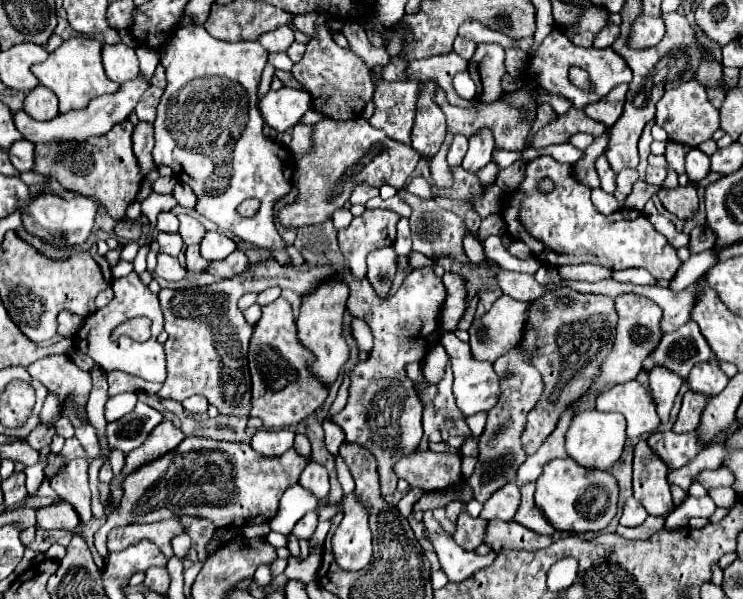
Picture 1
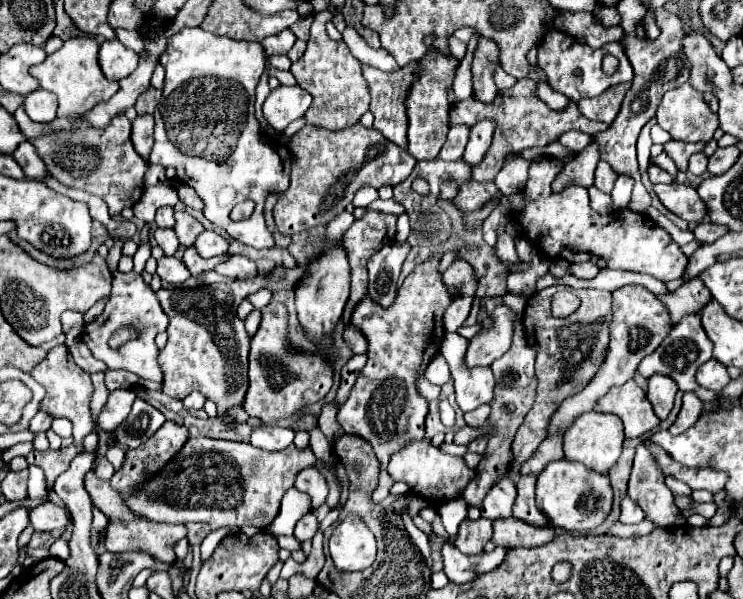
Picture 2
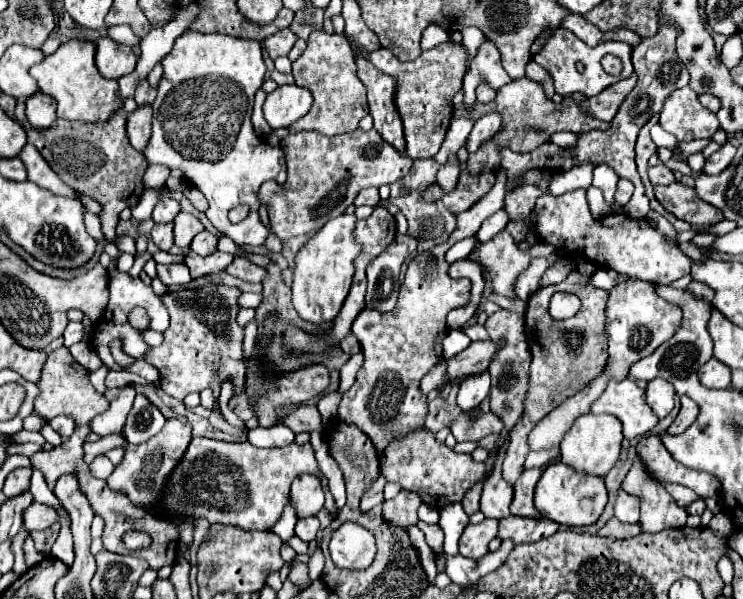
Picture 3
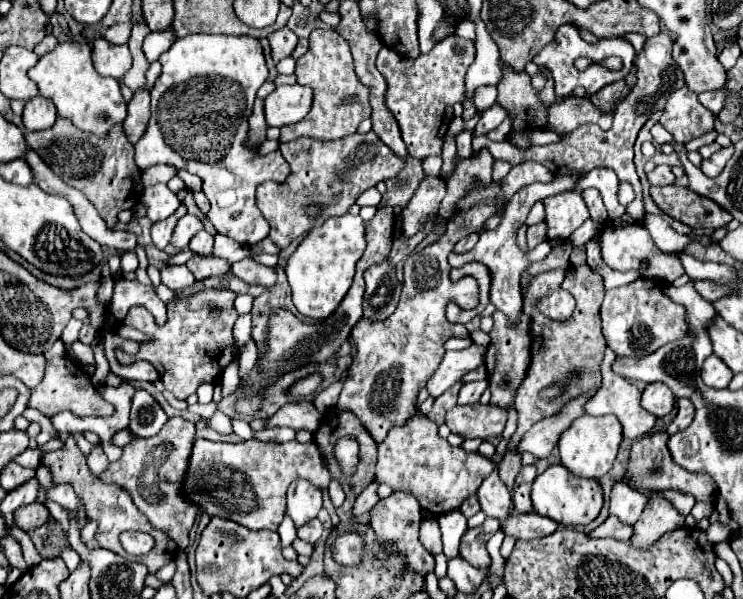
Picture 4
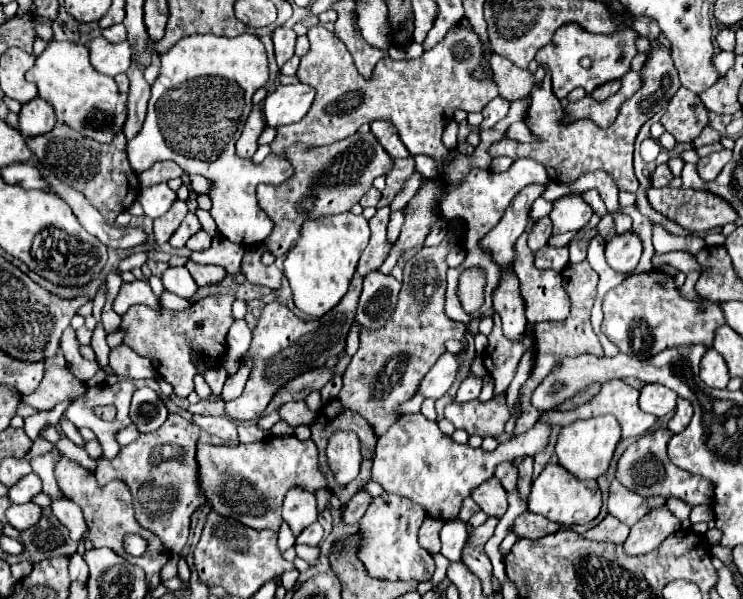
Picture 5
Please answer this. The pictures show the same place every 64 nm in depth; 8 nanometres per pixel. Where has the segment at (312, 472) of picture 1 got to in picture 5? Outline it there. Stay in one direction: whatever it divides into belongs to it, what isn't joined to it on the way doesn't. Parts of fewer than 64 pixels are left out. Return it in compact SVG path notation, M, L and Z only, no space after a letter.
M300 486L292 488L286 494L284 508L282 508L282 518L290 524L294 536L298 536L306 526L316 522L316 518L318 518L316 494L310 492L310 490L304 490Z

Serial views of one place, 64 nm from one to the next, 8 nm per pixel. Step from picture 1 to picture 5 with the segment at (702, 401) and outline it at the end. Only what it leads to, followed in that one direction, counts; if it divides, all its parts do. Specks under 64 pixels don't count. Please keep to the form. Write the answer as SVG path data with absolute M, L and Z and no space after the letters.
M678 398L676 414L674 414L674 418L668 422L668 430L670 430L672 434L678 434L678 432L682 432L682 430L690 424L690 420L692 420L692 406L690 406L690 402L684 400L684 398Z

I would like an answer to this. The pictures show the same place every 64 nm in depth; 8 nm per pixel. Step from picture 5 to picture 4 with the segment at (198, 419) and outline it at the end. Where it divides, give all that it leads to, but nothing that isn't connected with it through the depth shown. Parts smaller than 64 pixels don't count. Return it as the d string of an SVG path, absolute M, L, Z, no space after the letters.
M216 410L214 416L210 420L206 420L206 424L210 428L214 428L216 432L220 434L232 434L232 426L230 426L230 418L222 412L222 410Z

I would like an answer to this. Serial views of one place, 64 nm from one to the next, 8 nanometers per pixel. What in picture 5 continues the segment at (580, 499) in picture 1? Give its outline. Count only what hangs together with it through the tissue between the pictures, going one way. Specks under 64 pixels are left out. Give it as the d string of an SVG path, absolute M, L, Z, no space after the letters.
M548 464L542 474L532 482L532 492L528 496L528 510L546 516L562 526L588 524L598 516L602 508L602 494L596 480L578 480L560 464Z

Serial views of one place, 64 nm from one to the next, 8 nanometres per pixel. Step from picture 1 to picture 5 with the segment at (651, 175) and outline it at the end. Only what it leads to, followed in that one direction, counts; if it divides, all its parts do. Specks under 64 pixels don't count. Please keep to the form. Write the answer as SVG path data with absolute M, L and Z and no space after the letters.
M666 164L656 166L656 170L652 172L652 186L656 186L656 188L668 186L670 180L672 180L672 172L670 172L670 168L668 168Z

